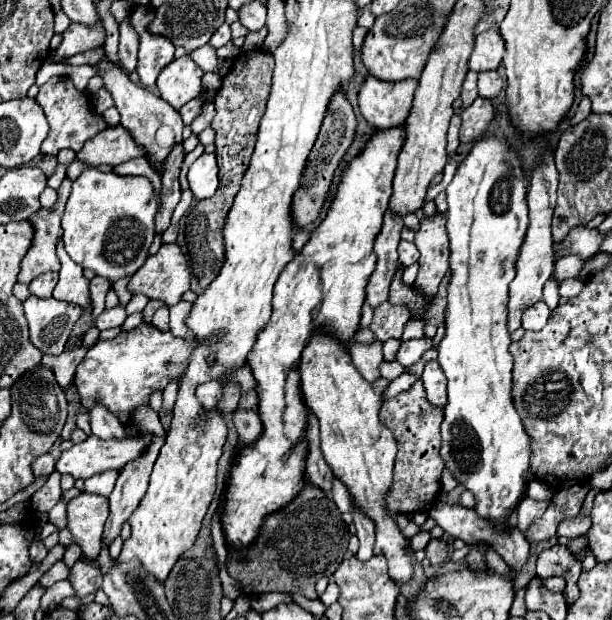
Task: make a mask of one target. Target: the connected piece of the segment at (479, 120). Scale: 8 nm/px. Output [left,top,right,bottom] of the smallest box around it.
[459,97,493,143]

